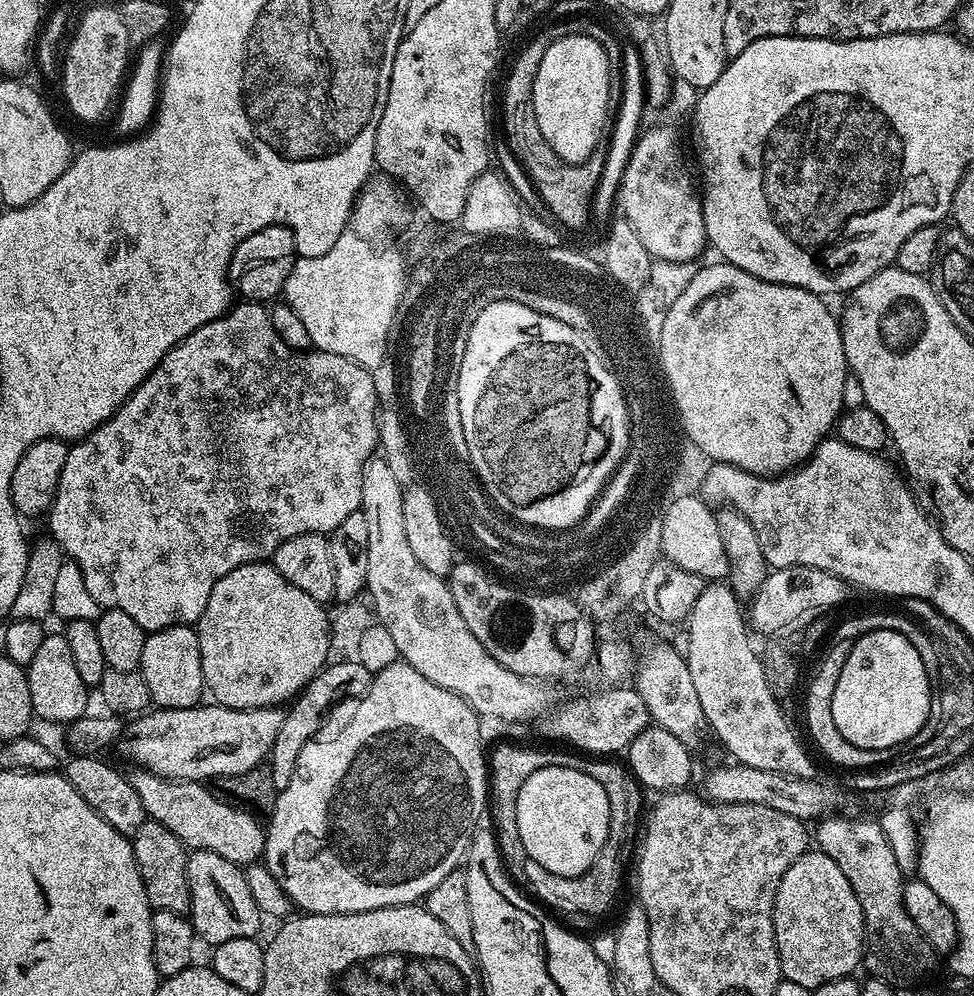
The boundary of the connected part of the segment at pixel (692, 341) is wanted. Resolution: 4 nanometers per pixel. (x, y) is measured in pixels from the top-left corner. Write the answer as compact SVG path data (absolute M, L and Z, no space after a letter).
M727 262L715 263L708 264L705 268L701 267L694 274L694 278L690 278L690 286L686 286L686 290L678 294L678 302L670 306L666 322L662 322L662 330L658 333L661 370L668 380L668 389L676 404L685 437L696 442L712 462L733 464L759 476L775 476L803 464L811 456L812 451L835 429L836 422L840 419L844 408L842 386L846 386L846 378L850 375L842 346L840 321L834 312L820 301L823 299L815 292L808 292L804 288L795 288L789 284L772 284Z

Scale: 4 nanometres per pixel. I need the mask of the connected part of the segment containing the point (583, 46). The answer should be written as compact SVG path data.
M571 32L569 36L558 38L546 50L546 54L542 54L542 66L538 66L536 77L534 78L534 114L538 118L538 130L542 130L542 138L546 138L546 142L550 142L550 150L554 150L554 154L558 154L558 158L562 158L571 164L581 164L586 158L590 158L590 154L594 154L594 150L601 147L600 135L604 132L604 123L608 120L608 91L612 88L612 80L614 73L608 68L608 59L606 58L606 50L602 50L602 46L598 46L598 42L594 42L594 38L583 36L580 32Z

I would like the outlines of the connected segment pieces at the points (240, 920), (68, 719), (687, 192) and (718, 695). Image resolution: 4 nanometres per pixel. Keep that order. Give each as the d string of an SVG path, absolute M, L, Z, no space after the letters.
M210 850L189 851L186 878L190 886L190 919L197 937L208 946L230 942L230 938L253 938L260 928L262 914L250 894L244 868Z
M46 634L42 638L42 647L34 653L34 662L26 666L26 671L30 682L32 711L39 719L41 716L52 724L68 726L89 711L89 685L82 682L74 666L74 654L70 654L70 642L66 642L63 634Z
M657 126L641 135L632 146L618 193L618 208L623 219L634 226L634 234L656 260L679 264L695 261L708 244L701 193L692 185L676 136L668 126Z
M723 581L705 583L702 594L694 604L686 621L688 644L684 647L685 660L698 693L702 711L709 729L718 736L737 763L757 767L758 770L774 770L786 776L811 779L814 775L812 762L800 744L791 726L782 716L779 699L766 682L761 655L750 642L750 630L742 609L740 598L730 584Z

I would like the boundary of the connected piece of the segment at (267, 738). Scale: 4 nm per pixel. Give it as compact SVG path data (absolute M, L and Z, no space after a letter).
M215 702L206 704L195 708L162 708L143 713L130 726L129 758L138 763L135 765L170 780L197 782L208 782L218 776L233 776L261 767L269 759L274 738L278 738L285 709L280 706L227 708Z

